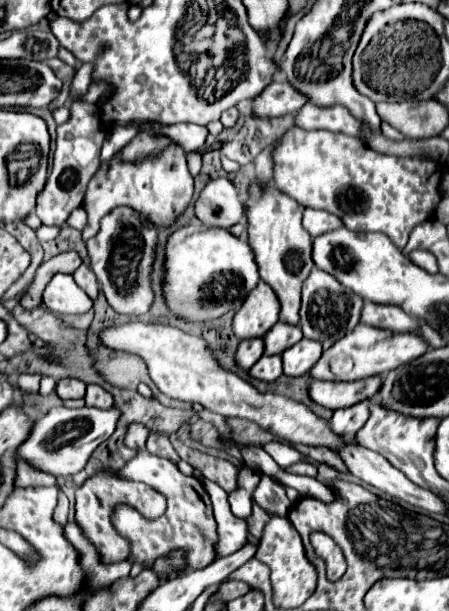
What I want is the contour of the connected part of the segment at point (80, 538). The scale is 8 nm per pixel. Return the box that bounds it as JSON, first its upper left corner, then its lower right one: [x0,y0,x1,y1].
[66,522,132,590]

